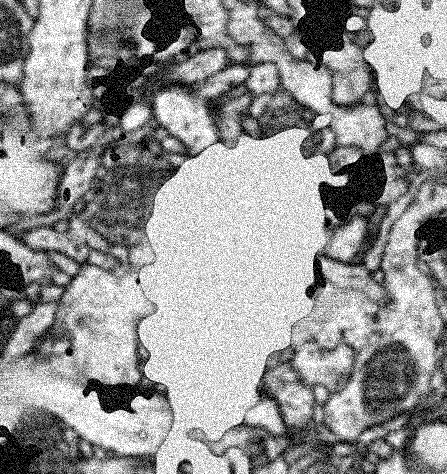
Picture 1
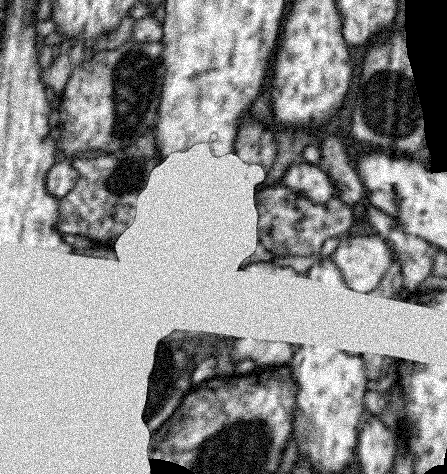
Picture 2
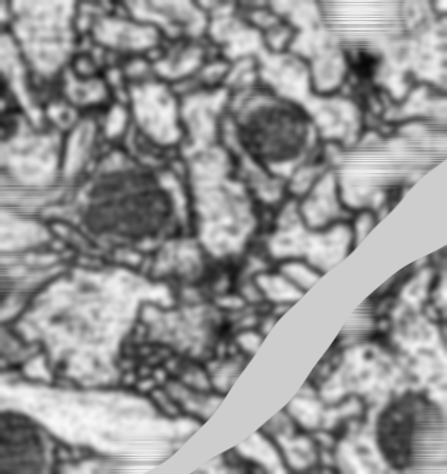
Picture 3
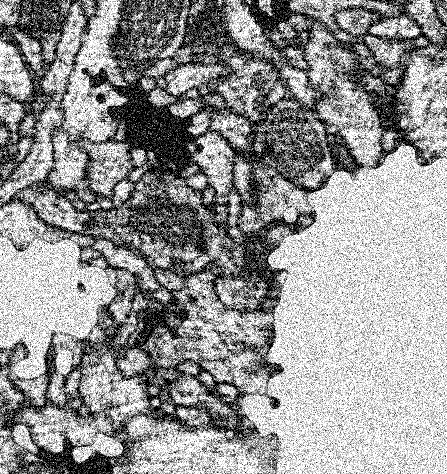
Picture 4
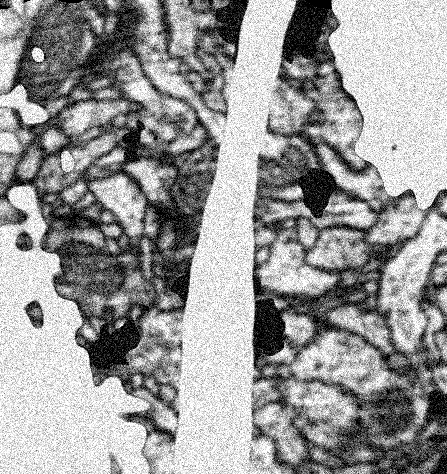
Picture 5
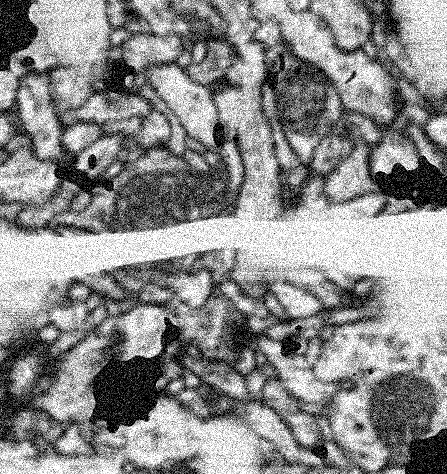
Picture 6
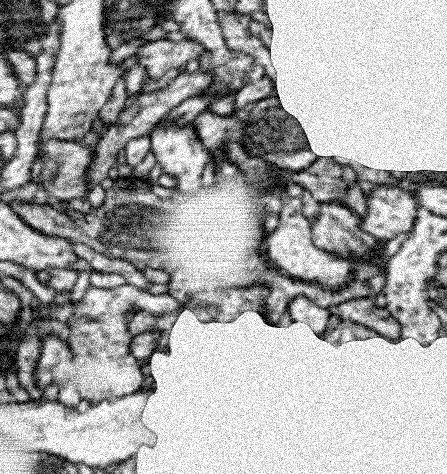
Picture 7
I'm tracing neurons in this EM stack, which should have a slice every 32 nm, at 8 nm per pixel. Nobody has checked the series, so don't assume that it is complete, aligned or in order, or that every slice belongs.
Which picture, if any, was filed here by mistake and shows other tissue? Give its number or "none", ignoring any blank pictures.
2

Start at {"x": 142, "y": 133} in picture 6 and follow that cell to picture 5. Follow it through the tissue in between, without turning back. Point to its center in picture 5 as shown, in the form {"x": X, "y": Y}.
{"x": 72, "y": 194}

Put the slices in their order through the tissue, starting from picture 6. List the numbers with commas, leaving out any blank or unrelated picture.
6, 3, 1, 7, 5, 4

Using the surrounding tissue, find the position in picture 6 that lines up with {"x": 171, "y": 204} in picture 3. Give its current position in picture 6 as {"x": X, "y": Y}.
{"x": 227, "y": 178}

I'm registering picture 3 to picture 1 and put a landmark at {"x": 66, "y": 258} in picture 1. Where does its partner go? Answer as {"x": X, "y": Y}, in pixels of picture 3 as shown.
{"x": 68, "y": 229}

